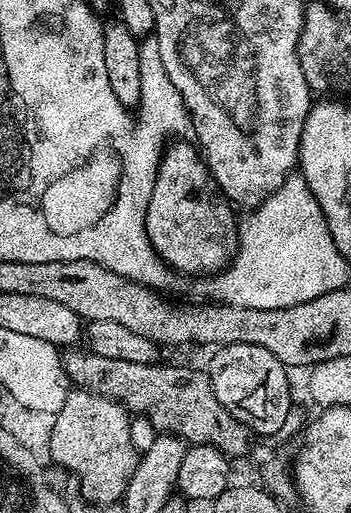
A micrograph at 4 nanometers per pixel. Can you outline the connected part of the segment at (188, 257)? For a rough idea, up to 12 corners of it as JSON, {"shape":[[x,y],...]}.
{"shape":[[172,139],[147,207],[176,273],[218,274],[237,220],[200,151]]}

